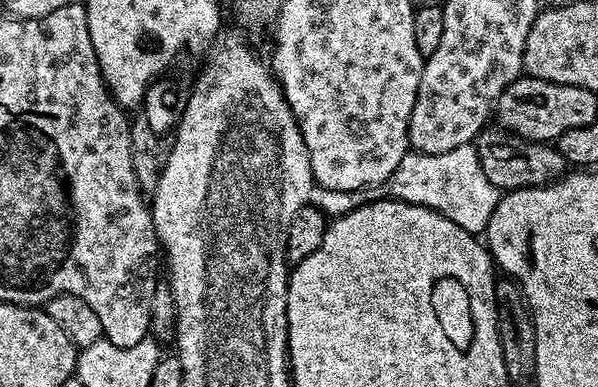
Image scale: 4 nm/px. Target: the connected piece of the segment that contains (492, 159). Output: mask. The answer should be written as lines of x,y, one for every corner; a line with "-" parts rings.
491,127
484,128
474,142
477,155
481,159
481,168
500,191
528,189
538,185
549,185
560,180
568,172
567,161
554,144
545,141
526,141
524,137
516,137
506,131
494,133

